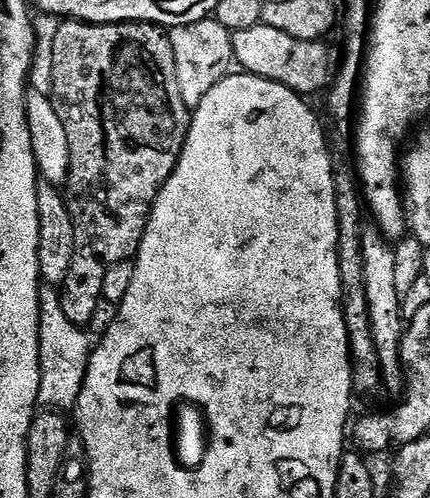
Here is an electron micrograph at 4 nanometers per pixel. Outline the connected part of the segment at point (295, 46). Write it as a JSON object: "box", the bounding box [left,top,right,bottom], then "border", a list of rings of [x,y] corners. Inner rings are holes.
{"box":[236,22,336,98],"border":[[[263,22],[241,29],[236,43],[237,63],[243,64],[247,73],[274,80],[303,97],[310,98],[313,92],[325,93],[335,79],[336,68],[330,65],[330,52],[325,43],[317,40],[301,40]]]}

